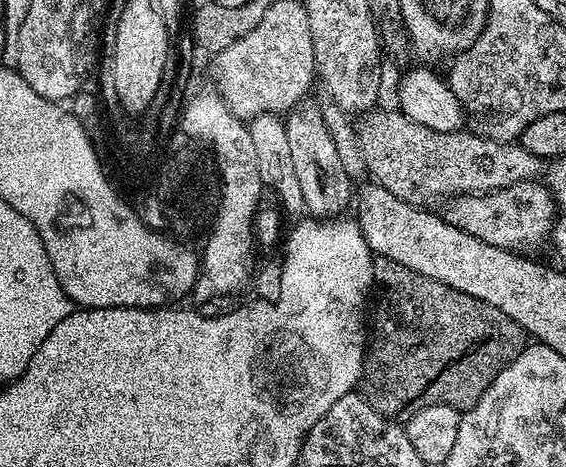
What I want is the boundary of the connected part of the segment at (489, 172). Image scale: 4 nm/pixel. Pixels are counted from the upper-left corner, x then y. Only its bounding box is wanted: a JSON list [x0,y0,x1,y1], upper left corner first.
[356,109,543,208]

